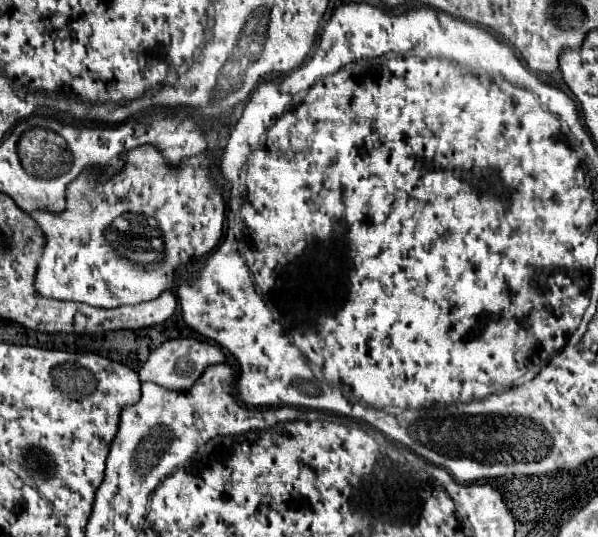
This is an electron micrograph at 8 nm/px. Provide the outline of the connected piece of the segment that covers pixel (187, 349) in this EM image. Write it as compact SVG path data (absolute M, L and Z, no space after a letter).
M176 338L176 340L166 340L160 348L156 348L148 356L148 360L144 362L144 366L140 368L138 374L140 374L142 382L154 382L154 384L170 388L170 390L188 390L198 380L198 376L206 370L206 366L218 364L224 360L226 360L226 356L214 344L196 340L196 338Z

